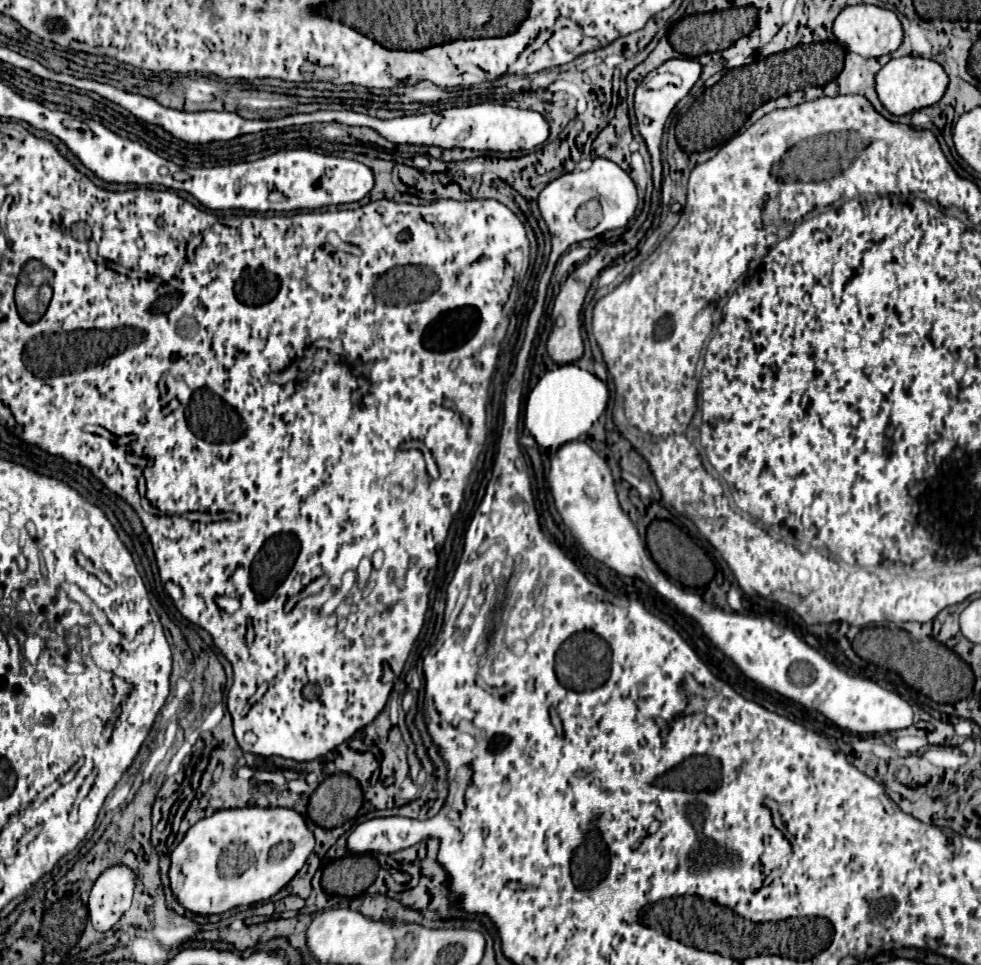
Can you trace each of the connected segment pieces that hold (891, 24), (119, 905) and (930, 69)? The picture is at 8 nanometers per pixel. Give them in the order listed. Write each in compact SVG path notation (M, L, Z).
M876 5L844 7L834 21L832 33L850 53L856 53L860 57L882 57L896 51L902 43L902 25L896 13Z
M124 865L106 869L90 893L90 921L96 931L110 931L128 911L134 891L134 873Z
M924 57L890 59L876 73L874 81L876 81L876 93L878 93L880 103L892 115L908 115L908 113L914 113L918 109L934 105L942 99L942 95L948 87L948 77L946 77L942 65L938 65L932 59L924 59Z

